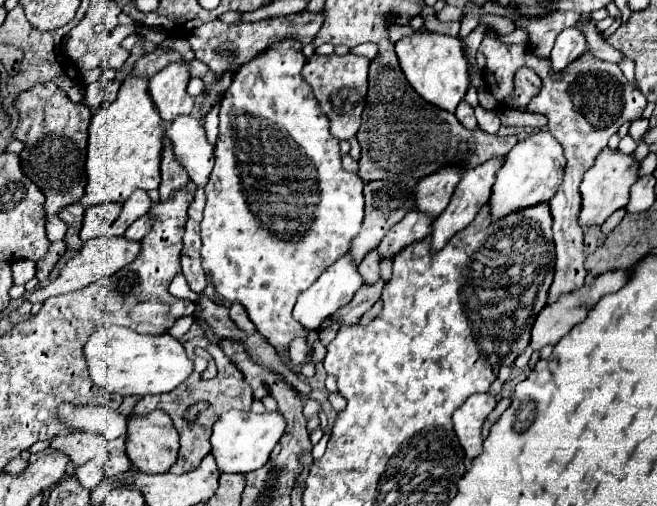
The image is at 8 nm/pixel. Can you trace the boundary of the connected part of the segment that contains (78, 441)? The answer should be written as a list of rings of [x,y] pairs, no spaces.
[[[70,434],[63,437],[54,437],[49,441],[49,444],[52,449],[64,450],[70,456],[75,468],[78,468],[93,459],[106,442],[100,435]]]

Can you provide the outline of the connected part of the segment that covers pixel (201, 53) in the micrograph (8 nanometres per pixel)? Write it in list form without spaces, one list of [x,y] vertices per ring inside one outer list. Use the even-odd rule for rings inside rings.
[[[216,18],[196,28],[192,36],[188,38],[188,42],[198,60],[202,60],[216,76],[224,76],[226,72],[236,72],[240,66],[256,58],[258,52],[264,52],[270,46],[292,38],[290,32],[292,28],[284,24],[280,18],[270,18],[270,20],[260,20],[260,22],[234,22],[234,24],[226,24]]]

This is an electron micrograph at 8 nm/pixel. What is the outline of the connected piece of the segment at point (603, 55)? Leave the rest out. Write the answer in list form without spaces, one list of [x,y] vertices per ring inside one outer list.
[[[588,24],[588,26],[584,26],[582,30],[584,30],[586,40],[588,40],[588,50],[590,50],[596,58],[606,60],[606,62],[612,62],[612,64],[620,64],[620,62],[624,60],[624,54],[622,54],[620,50],[612,48],[610,44],[606,44],[606,42],[600,38],[600,34],[598,34],[598,30],[596,30],[594,24]]]

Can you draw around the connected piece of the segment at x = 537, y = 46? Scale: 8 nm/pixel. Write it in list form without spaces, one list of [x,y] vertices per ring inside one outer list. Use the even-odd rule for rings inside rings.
[[[556,10],[544,18],[524,18],[524,22],[518,22],[516,26],[524,28],[530,34],[530,48],[538,54],[548,58],[550,50],[554,46],[556,36],[568,28],[578,24],[578,14],[576,12],[562,12]]]

